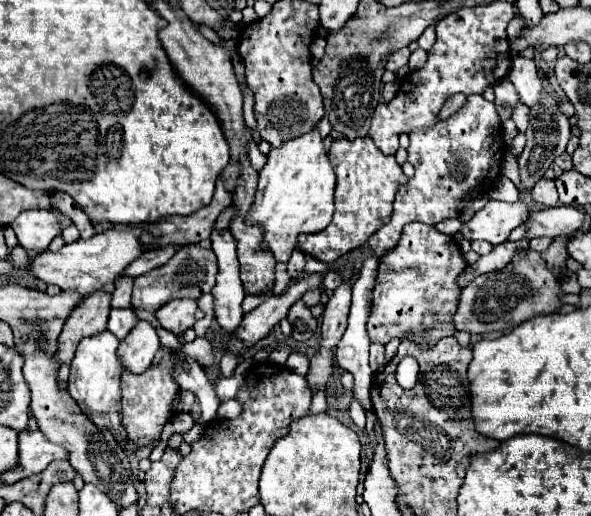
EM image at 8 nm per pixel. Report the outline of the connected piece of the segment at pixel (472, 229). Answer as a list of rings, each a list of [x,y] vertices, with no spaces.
[[[488,200],[482,210],[478,210],[470,222],[462,228],[462,234],[468,240],[486,240],[492,244],[506,242],[510,232],[526,222],[530,216],[530,208],[526,202],[518,200],[514,204]]]

